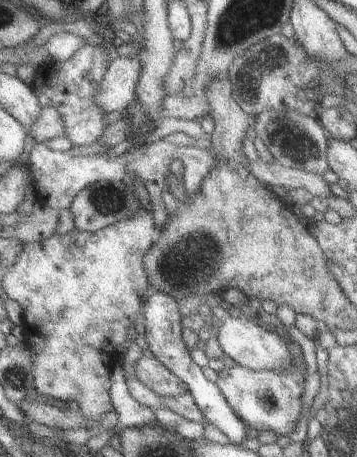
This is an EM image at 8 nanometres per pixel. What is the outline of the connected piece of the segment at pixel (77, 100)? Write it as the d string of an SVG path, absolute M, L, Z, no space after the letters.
M84 43L70 58L62 62L47 62L38 67L29 86L40 107L54 108L62 117L63 136L72 146L87 146L98 139L104 124L104 110L92 100L98 90L100 78L104 76L108 66L108 58L112 58L102 46Z

